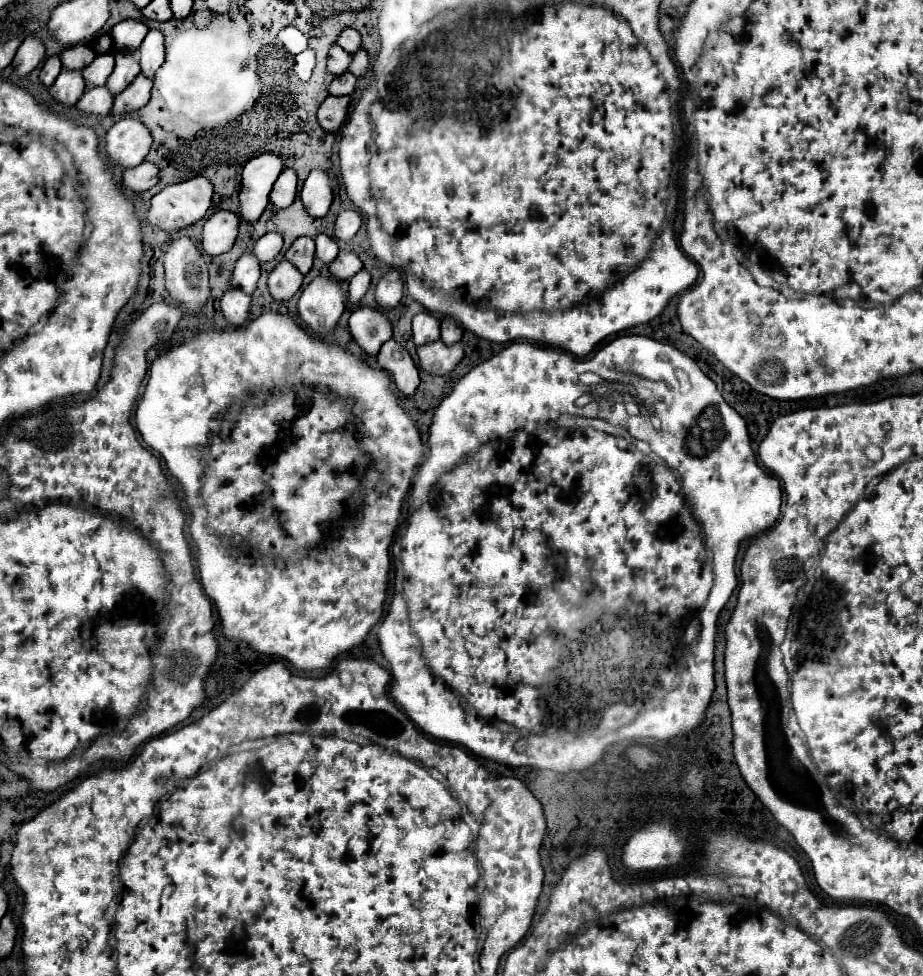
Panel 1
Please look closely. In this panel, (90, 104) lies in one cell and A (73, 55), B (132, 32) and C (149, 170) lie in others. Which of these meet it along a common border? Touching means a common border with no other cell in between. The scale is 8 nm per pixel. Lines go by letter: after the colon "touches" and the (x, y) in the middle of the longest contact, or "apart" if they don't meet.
A: apart
B: apart
C: apart

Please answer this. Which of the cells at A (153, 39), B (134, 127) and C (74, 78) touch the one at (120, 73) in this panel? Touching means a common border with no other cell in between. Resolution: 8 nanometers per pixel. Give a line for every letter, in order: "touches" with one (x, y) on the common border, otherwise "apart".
A: touches (138, 62)
B: apart
C: apart

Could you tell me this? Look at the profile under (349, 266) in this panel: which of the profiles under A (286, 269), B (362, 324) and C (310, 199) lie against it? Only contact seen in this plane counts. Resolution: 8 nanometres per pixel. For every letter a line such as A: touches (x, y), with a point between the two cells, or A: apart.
A: apart
B: apart
C: apart

